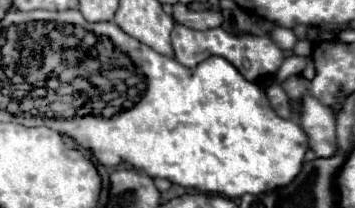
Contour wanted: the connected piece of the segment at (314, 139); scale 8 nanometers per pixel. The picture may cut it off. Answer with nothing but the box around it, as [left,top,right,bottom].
[299,95,337,159]

